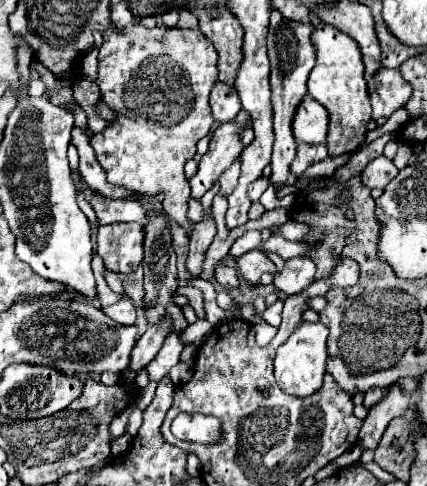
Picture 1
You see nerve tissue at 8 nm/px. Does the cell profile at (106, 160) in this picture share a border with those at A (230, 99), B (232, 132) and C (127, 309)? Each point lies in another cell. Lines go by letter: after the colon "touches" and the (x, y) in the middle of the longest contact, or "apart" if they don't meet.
A: touches (208, 101)
B: touches (190, 187)
C: apart

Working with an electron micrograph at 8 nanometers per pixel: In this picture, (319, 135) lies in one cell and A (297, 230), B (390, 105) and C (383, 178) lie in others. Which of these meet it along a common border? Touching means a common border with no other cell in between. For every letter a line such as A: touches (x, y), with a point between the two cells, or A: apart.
A: apart
B: apart
C: apart

